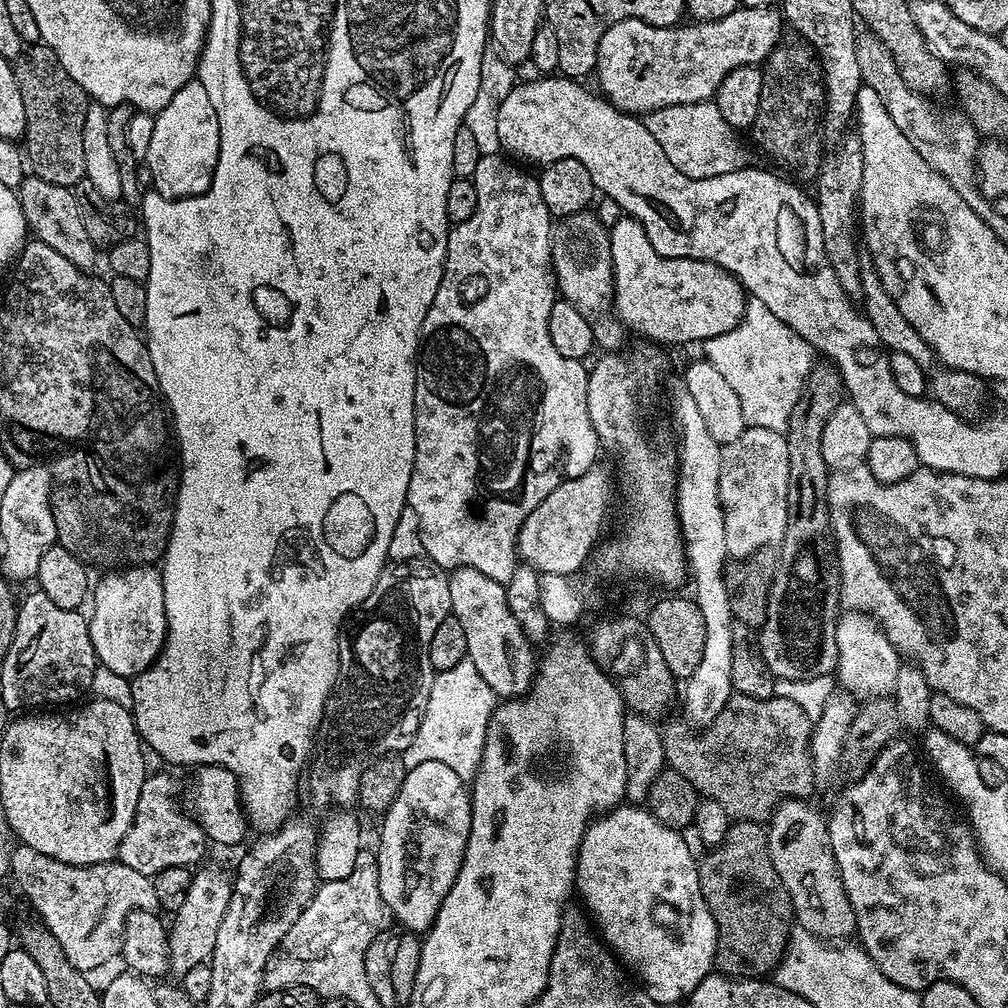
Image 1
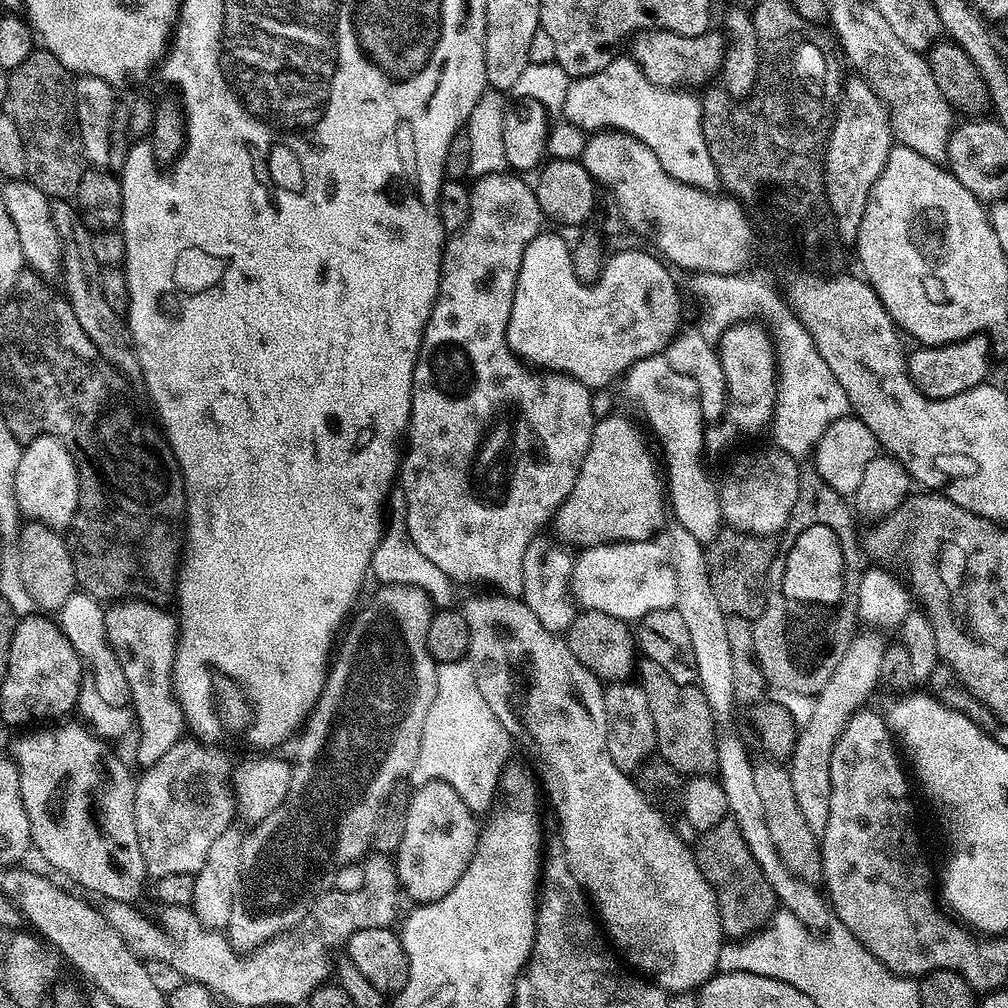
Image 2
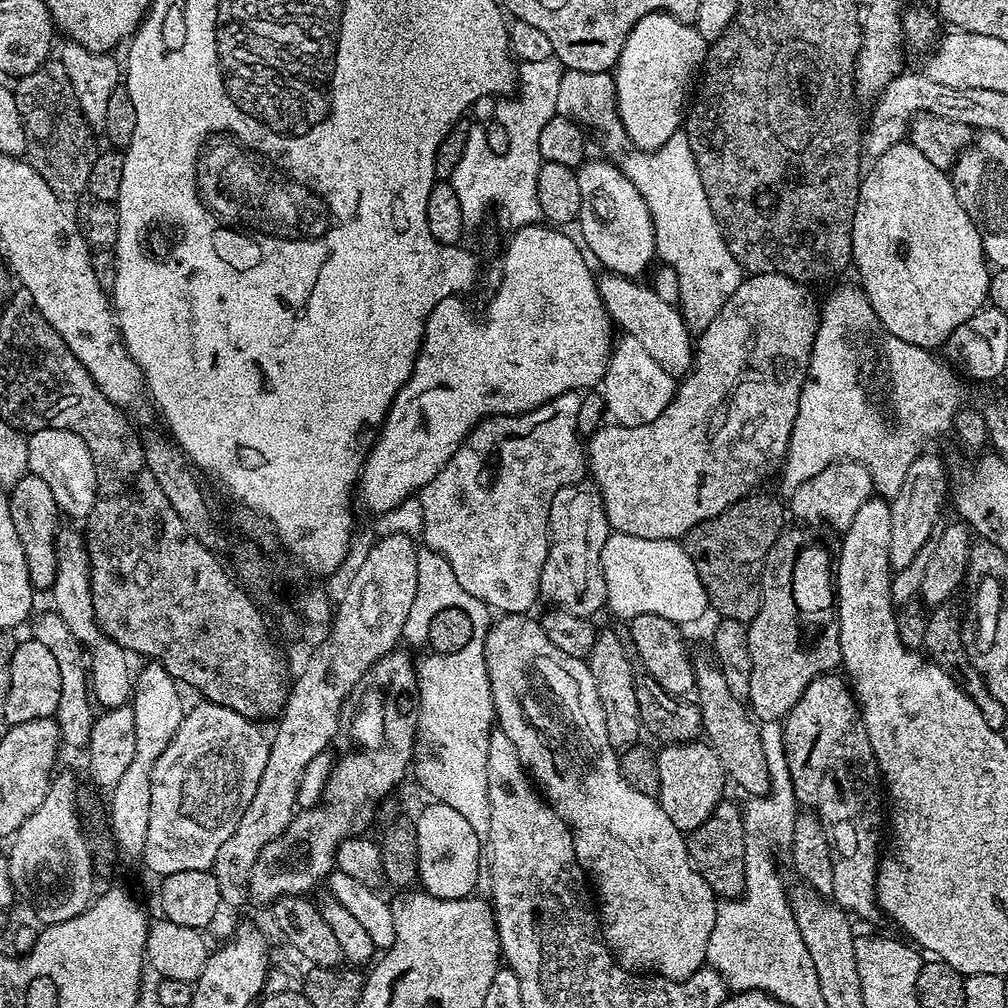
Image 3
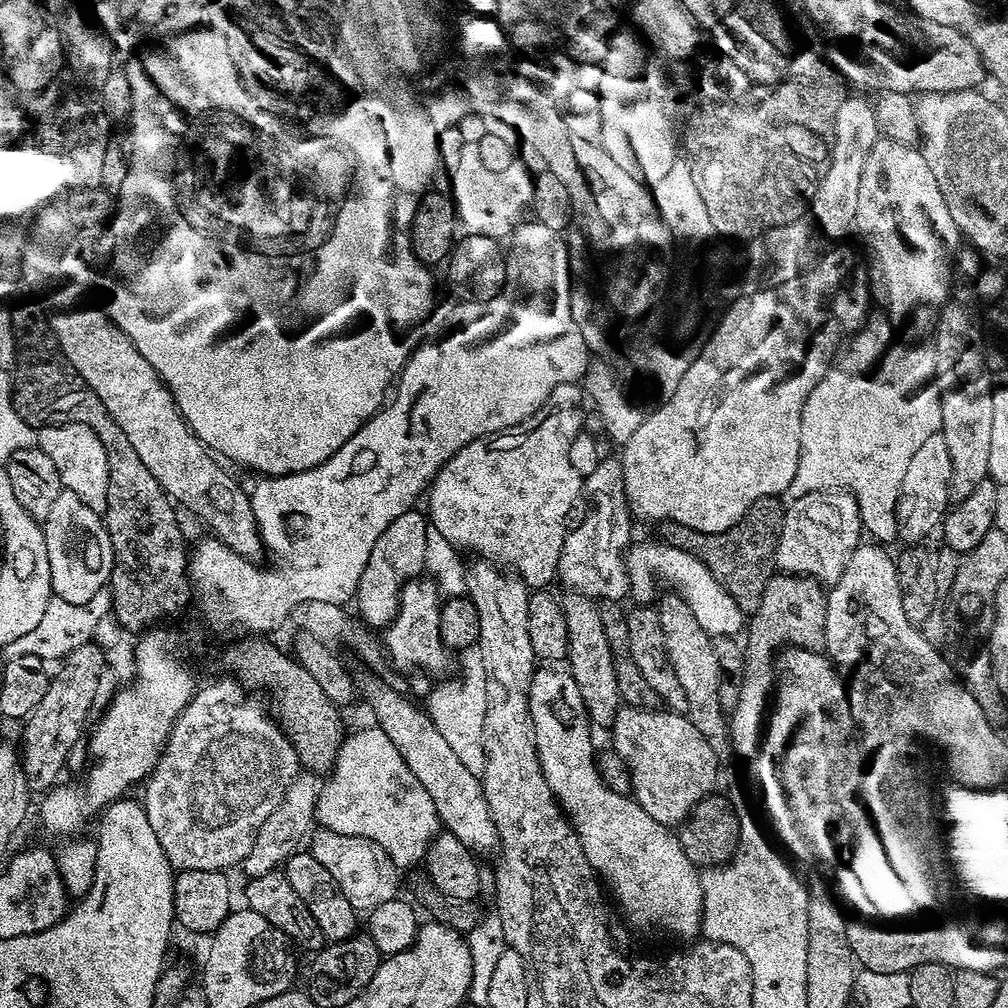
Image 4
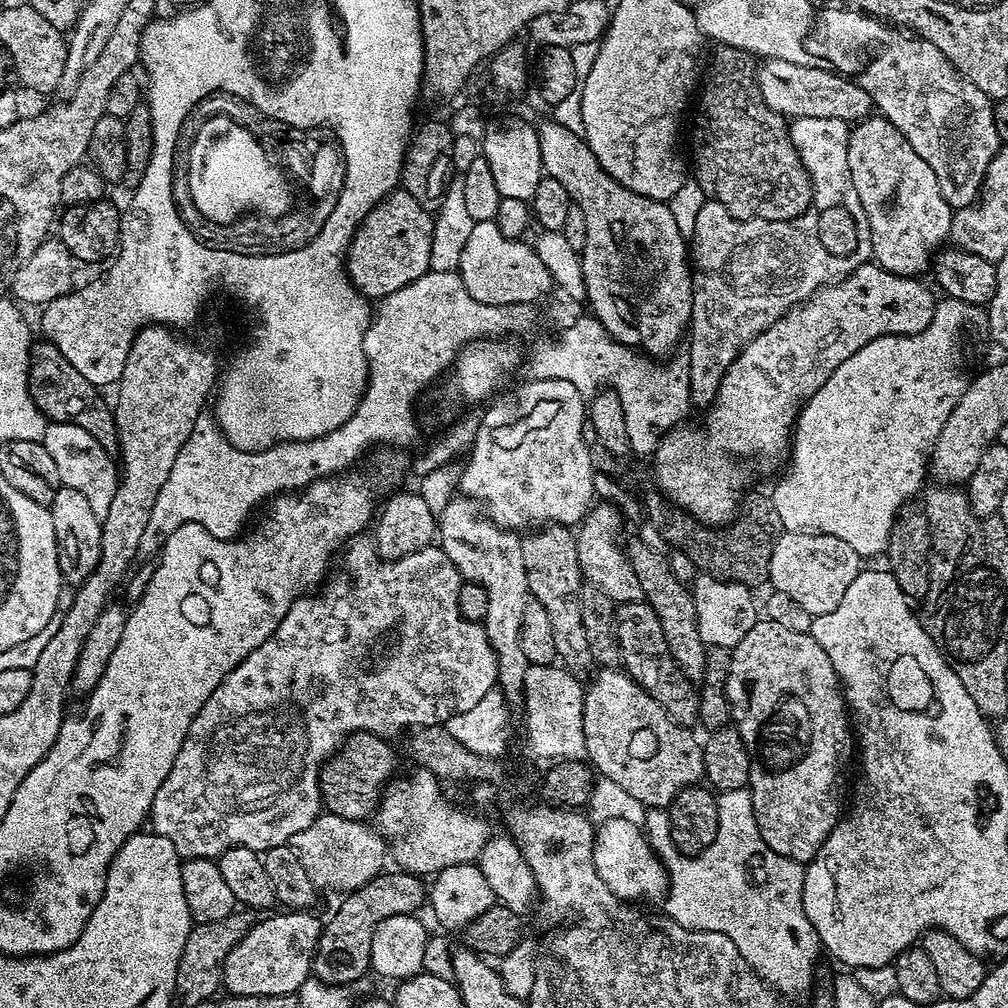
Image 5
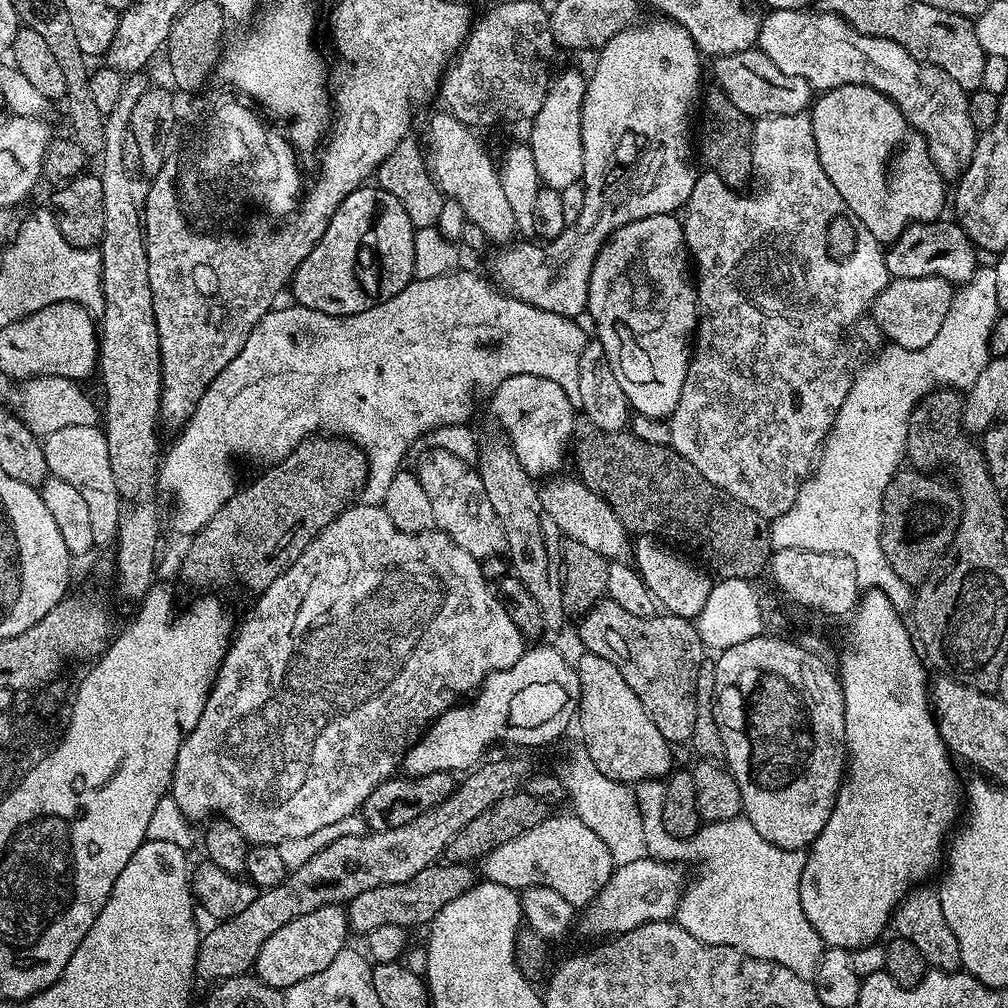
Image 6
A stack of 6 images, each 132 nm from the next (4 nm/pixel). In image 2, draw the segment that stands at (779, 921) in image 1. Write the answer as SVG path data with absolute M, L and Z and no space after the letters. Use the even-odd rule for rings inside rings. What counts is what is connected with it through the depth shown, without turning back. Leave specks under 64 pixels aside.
M726 818L702 833L699 839L694 844L696 865L712 887L720 915L720 929L729 941L756 935L776 915L778 901L766 874L762 874L758 862L754 862L754 854L750 854L750 846L746 846L738 822Z

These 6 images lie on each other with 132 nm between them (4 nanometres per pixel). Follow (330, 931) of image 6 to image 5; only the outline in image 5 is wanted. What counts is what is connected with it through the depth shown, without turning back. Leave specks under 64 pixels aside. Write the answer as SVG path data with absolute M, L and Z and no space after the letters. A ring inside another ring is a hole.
M280 910L277 916L257 919L252 929L226 954L222 988L229 996L290 996L313 975L313 960L319 946L322 920L308 910Z

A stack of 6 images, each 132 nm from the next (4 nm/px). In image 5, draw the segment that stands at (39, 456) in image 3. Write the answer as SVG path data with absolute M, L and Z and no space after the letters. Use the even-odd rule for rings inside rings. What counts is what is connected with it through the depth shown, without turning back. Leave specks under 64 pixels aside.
M49 423L44 429L43 444L50 450L50 458L54 458L54 466L58 466L58 478L61 485L78 490L86 498L89 505L101 521L110 510L110 501L116 493L118 464L115 459L96 441L82 426L73 424Z

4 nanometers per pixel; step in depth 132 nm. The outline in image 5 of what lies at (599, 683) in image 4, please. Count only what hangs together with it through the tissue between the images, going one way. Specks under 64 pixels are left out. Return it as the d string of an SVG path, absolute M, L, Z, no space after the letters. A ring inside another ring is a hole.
M552 526L547 530L532 530L521 539L522 562L526 562L526 578L531 599L542 602L546 615L550 618L550 627L554 633L554 650L559 663L573 674L581 674L588 667L593 667L594 661L590 652L590 642L586 642L586 629L582 626L582 599L580 584L580 563L576 553L576 542L573 533L564 526Z

